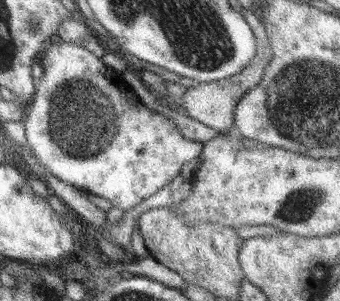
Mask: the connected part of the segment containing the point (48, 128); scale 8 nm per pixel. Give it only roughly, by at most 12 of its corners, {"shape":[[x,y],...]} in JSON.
{"shape":[[64,41],[28,104],[38,162],[115,214],[200,156]]}

